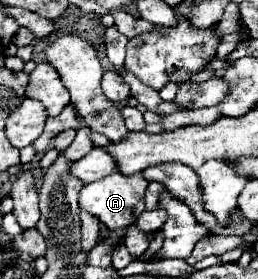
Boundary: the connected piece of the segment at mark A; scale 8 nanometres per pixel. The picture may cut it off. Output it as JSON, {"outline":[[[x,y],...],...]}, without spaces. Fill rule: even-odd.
{"outline":[[[119,171],[95,181],[95,183],[89,183],[89,185],[83,185],[83,189],[79,191],[79,207],[81,211],[85,213],[91,213],[95,215],[101,223],[105,223],[107,229],[121,229],[121,227],[129,227],[131,223],[135,223],[135,219],[143,213],[145,209],[145,201],[143,201],[143,195],[145,195],[145,189],[147,189],[147,181],[141,173],[135,173],[135,175],[123,175]]]}

